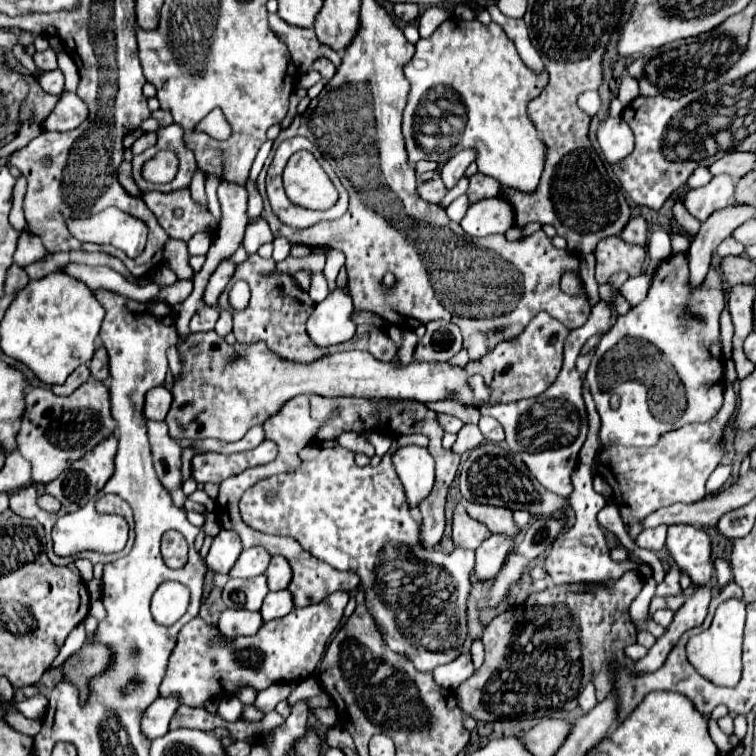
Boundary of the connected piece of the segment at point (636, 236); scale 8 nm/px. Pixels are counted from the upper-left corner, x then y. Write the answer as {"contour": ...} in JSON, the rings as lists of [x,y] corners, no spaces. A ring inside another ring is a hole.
{"contour":[[[636,216],[636,218],[632,218],[628,224],[626,224],[626,228],[622,230],[622,234],[620,234],[620,238],[624,240],[624,242],[628,242],[628,244],[636,244],[636,246],[646,246],[646,242],[648,242],[648,228],[646,228],[646,220],[642,218],[642,216]]]}

